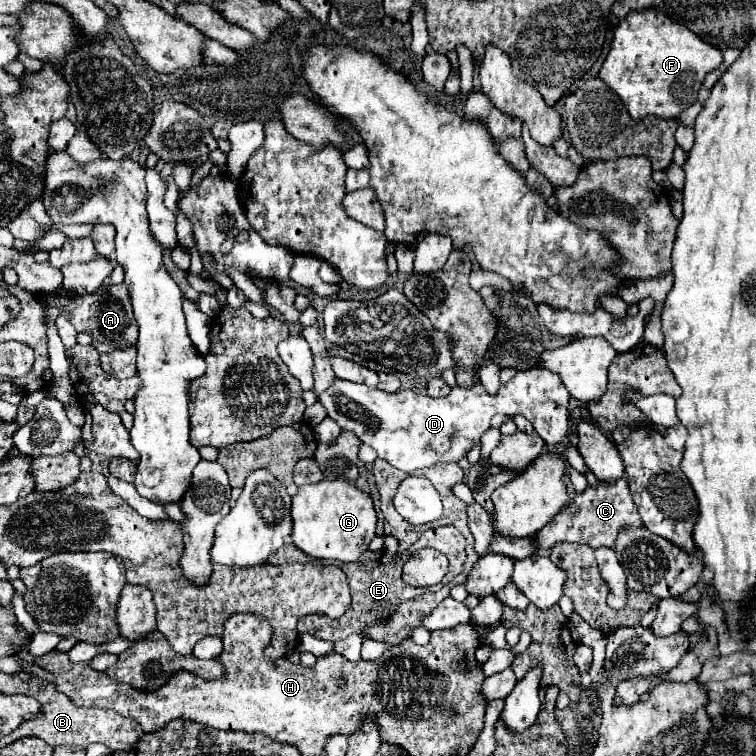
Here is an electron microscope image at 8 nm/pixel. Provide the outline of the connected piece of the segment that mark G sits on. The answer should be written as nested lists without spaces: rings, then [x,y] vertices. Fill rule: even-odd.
[[[320,480],[316,484],[306,484],[298,488],[298,494],[292,498],[292,544],[304,554],[318,560],[336,560],[336,562],[358,562],[360,556],[368,550],[368,544],[376,536],[376,510],[370,494],[358,490],[350,482],[342,480]]]

